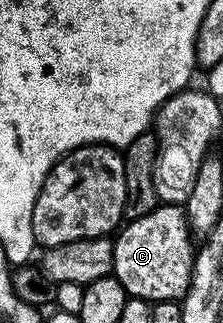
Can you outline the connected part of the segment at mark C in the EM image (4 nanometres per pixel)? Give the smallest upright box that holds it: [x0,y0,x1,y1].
[112,204,195,303]

